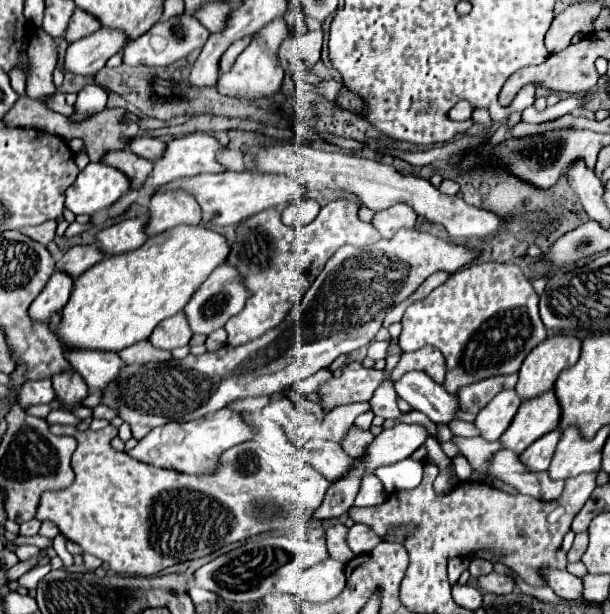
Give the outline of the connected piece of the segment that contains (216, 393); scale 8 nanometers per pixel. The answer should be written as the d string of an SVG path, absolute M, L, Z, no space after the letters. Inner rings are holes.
M399 230L391 240L381 240L371 248L355 248L343 246L339 248L331 260L325 264L321 274L315 278L307 294L303 296L301 304L291 308L287 320L261 336L259 340L245 344L245 346L229 346L225 344L217 352L207 352L203 356L189 354L183 360L169 360L169 362L151 362L151 364L131 364L123 368L123 376L111 384L111 388L103 390L103 404L117 408L119 416L131 424L133 438L141 440L153 428L165 426L169 422L189 422L201 418L209 412L217 412L227 408L235 400L253 398L253 396L273 396L293 382L313 376L317 370L329 366L339 354L353 352L365 344L369 344L377 330L383 324L385 314L401 304L409 294L417 290L417 286L437 270L445 270L449 274L457 272L461 266L471 262L475 254L463 246L449 244L433 234L419 232L419 230Z

